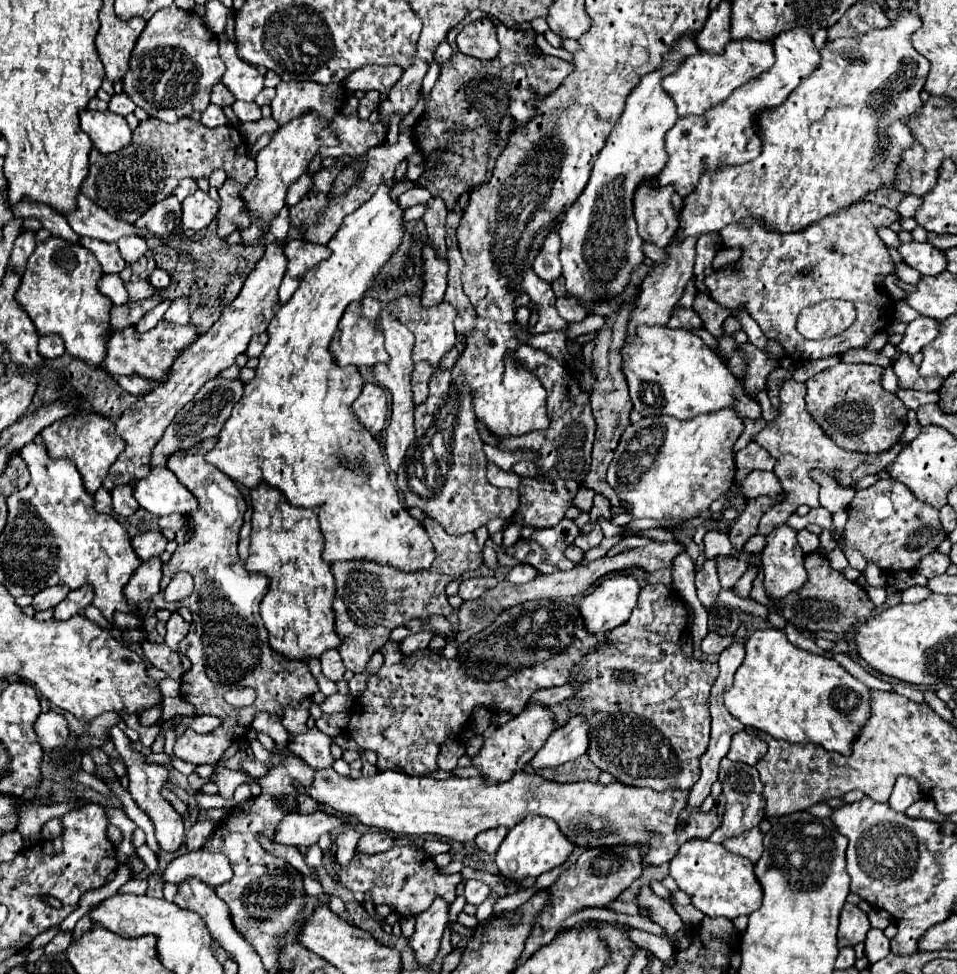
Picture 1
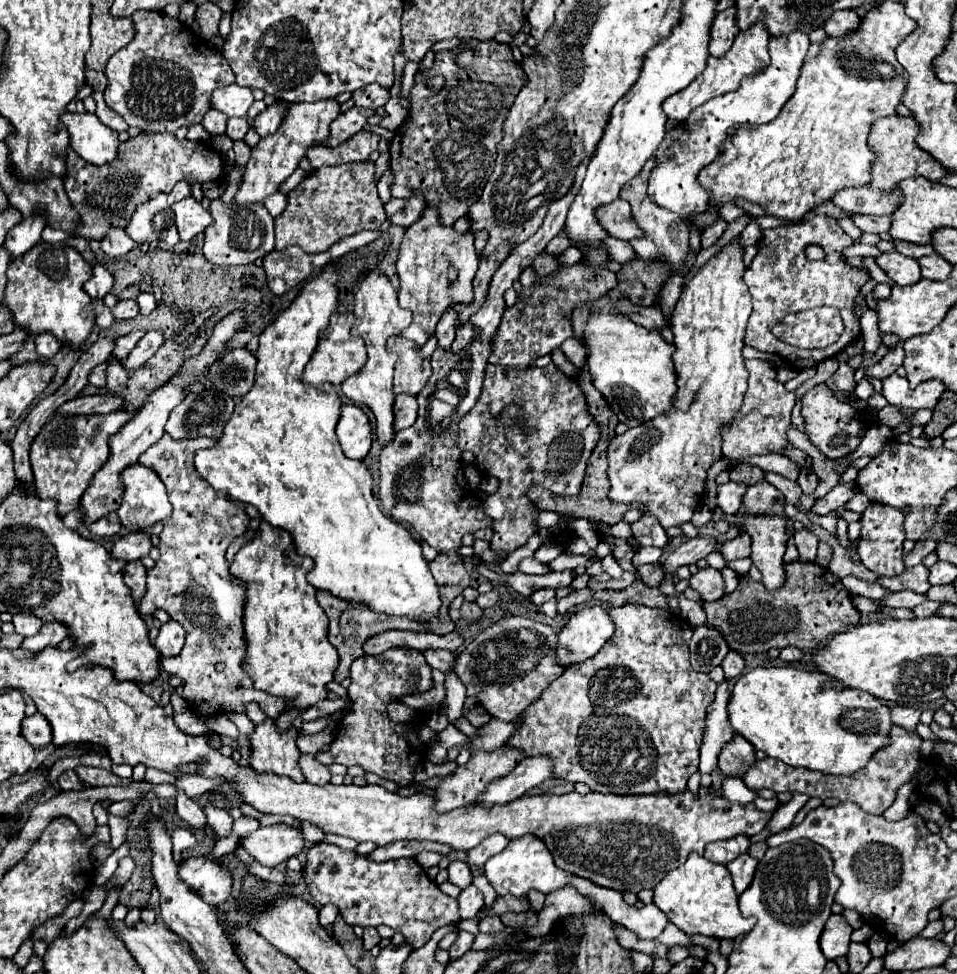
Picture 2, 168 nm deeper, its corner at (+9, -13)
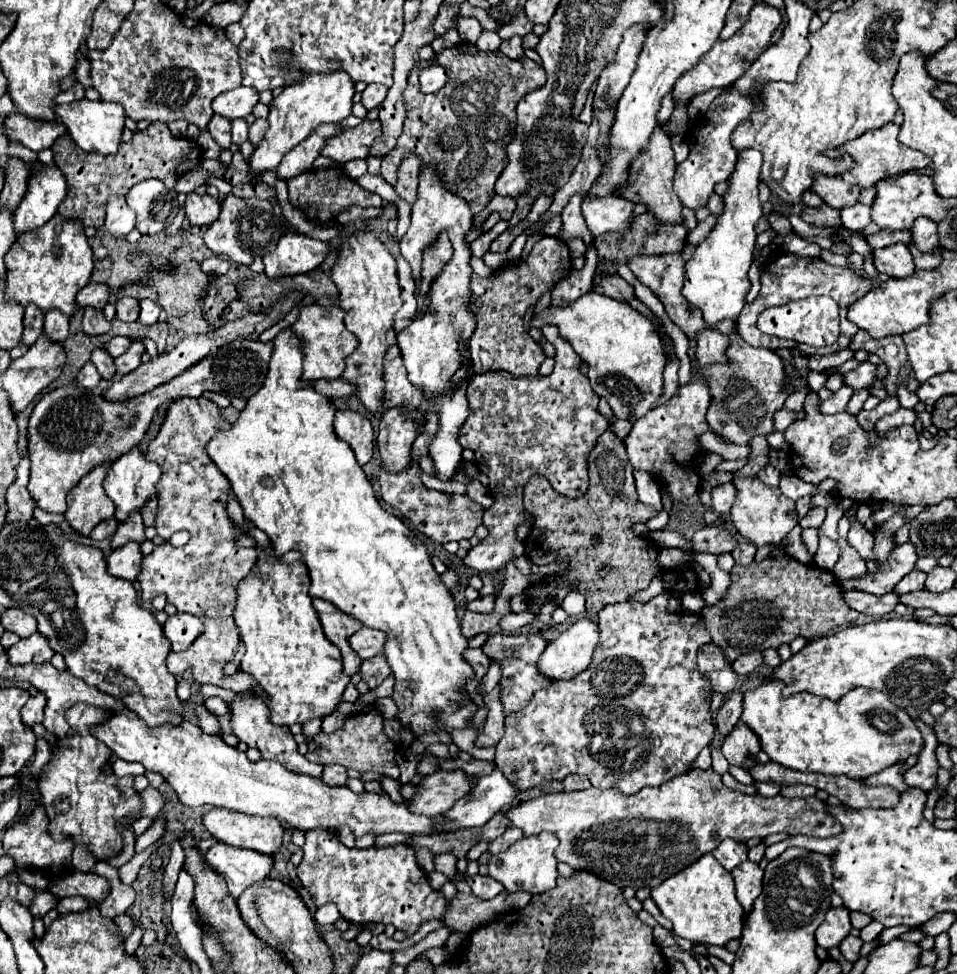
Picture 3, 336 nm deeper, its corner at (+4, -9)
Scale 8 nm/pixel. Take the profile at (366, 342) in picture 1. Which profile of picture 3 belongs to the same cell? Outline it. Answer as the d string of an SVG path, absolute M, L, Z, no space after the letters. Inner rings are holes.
M318 304L304 306L298 314L298 320L292 324L294 332L304 340L304 380L320 380L320 378L340 378L346 368L346 358L356 350L356 336L344 326L344 310L342 308L324 308Z

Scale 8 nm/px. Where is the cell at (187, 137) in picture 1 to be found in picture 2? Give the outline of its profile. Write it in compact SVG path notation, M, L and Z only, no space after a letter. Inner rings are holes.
M141 132L119 146L119 156L105 166L95 168L85 160L79 160L71 148L67 150L67 172L65 172L65 192L71 206L79 214L79 224L75 232L87 240L101 240L111 226L127 226L135 208L155 196L155 192L169 194L171 188L185 180L189 184L219 180L223 176L223 156L203 142L177 140L171 132Z

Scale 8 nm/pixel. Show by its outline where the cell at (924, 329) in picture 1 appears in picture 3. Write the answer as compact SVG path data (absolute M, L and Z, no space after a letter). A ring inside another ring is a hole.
M864 362L864 364L860 364L856 370L844 374L844 378L846 378L844 382L846 382L848 386L852 386L854 390L868 388L868 386L872 386L874 380L876 380L876 370L878 370L878 366L870 364L870 362Z

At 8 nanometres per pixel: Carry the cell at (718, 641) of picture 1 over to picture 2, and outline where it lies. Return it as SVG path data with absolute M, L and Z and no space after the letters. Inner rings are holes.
M729 652L721 666L723 666L723 672L727 674L727 680L733 680L745 672L745 660L737 652Z

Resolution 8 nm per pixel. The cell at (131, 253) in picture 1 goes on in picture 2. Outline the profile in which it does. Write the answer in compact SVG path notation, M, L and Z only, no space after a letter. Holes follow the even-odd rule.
M111 228L107 236L101 240L101 250L111 258L127 254L129 250L133 250L133 246L135 242L129 238L125 228Z

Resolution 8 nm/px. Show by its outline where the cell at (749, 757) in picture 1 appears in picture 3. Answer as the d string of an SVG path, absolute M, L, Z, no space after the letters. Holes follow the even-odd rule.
M740 722L724 740L722 754L728 760L728 764L736 764L740 768L750 770L756 764L756 756L760 752L760 740L758 736ZM734 760L734 762L730 762Z

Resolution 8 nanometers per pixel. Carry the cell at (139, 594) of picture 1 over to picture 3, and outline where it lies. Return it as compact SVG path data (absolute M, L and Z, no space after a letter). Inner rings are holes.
M130 542L108 556L108 572L116 578L124 578L130 582L136 582L136 576L140 576L140 564L142 552L136 542Z

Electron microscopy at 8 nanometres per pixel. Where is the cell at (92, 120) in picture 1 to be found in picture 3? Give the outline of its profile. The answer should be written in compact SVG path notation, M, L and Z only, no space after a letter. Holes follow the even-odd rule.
M78 100L72 104L60 104L56 108L56 116L66 126L72 140L84 150L84 152L98 152L102 156L110 156L118 152L118 146L122 142L122 130L124 130L124 108L114 102L90 102L90 100Z

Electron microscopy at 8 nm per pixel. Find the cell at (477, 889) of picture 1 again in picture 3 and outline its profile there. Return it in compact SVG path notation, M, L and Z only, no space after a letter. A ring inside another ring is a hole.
M480 874L468 876L468 884L472 888L472 894L480 900L490 900L490 898L494 898L496 894L500 894L504 890L504 886L500 882L496 882L490 876L480 876Z

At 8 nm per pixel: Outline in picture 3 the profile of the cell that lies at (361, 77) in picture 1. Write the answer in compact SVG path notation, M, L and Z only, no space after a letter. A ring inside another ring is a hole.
M368 84L366 86L366 90L362 92L362 104L368 108L368 110L372 110L372 108L376 108L378 104L382 104L382 100L384 100L384 96L388 94L388 88L386 86L382 86L382 84Z

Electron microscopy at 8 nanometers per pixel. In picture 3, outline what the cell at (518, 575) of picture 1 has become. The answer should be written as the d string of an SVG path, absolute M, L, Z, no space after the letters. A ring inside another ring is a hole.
M478 596L476 600L472 600L472 602L468 602L466 604L466 608L468 610L474 610L474 612L492 612L492 608L494 608L494 596Z

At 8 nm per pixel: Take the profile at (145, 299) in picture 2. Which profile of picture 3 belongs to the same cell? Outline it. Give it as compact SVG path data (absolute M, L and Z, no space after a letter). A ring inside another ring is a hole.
M142 300L140 302L140 318L138 318L138 322L142 322L142 324L154 324L156 320L158 320L158 314L160 314L160 306L156 304L156 302L152 302L152 300Z

